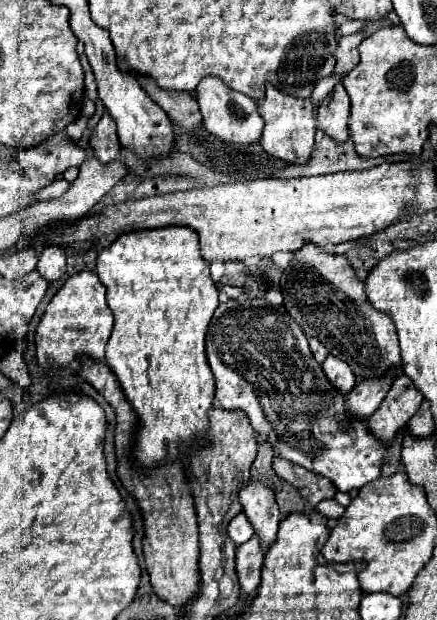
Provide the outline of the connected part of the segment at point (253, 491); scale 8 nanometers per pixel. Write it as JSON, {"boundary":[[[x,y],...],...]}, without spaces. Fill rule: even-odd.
{"boundary":[[[249,481],[239,491],[239,501],[247,519],[253,523],[255,533],[263,541],[261,547],[267,549],[275,541],[277,525],[281,521],[281,511],[277,507],[277,501],[273,499],[273,491],[269,491],[269,487],[265,487],[263,483]]]}

